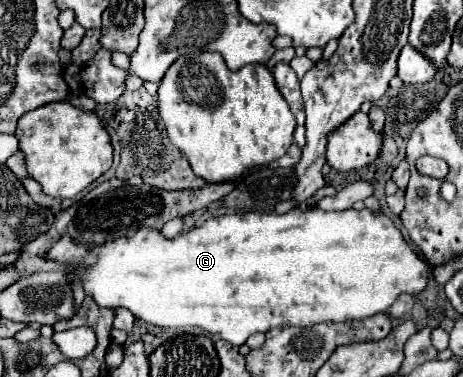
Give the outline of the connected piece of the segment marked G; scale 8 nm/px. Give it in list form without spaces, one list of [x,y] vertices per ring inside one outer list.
[[[291,208],[287,214],[259,214],[259,212],[247,212],[247,214],[233,214],[233,216],[219,216],[219,218],[209,218],[203,226],[193,228],[189,232],[181,232],[179,236],[175,236],[173,240],[167,240],[161,236],[159,230],[151,230],[151,228],[141,228],[133,238],[123,238],[123,240],[115,240],[111,244],[105,246],[83,246],[77,242],[71,242],[69,236],[63,236],[49,252],[49,258],[59,260],[59,262],[71,262],[75,264],[75,270],[71,270],[67,274],[69,280],[73,280],[77,274],[83,280],[83,288],[87,294],[91,294],[95,298],[95,302],[99,306],[105,308],[129,308],[137,318],[155,324],[155,326],[163,326],[163,328],[173,328],[173,326],[199,326],[205,332],[223,338],[229,344],[241,346],[251,334],[255,332],[267,332],[275,326],[297,326],[297,328],[307,328],[319,322],[349,322],[349,320],[365,320],[369,316],[375,316],[379,312],[389,312],[389,308],[393,306],[393,302],[401,296],[401,294],[409,294],[409,296],[419,296],[427,284],[429,284],[429,274],[431,274],[431,266],[413,252],[413,248],[403,240],[399,228],[393,224],[393,220],[385,214],[385,212],[373,212],[369,208],[363,210],[343,210],[343,212],[323,212],[319,208],[309,208],[309,210],[299,210],[299,208]]]

